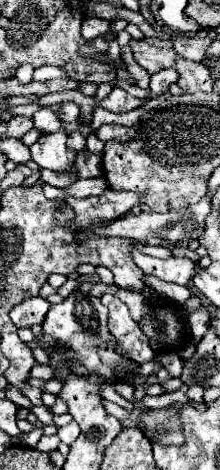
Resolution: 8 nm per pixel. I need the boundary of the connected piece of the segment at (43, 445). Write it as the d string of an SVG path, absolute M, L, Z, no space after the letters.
M57 435L52 436L42 436L39 442L36 445L38 451L49 453L57 449L60 443Z

